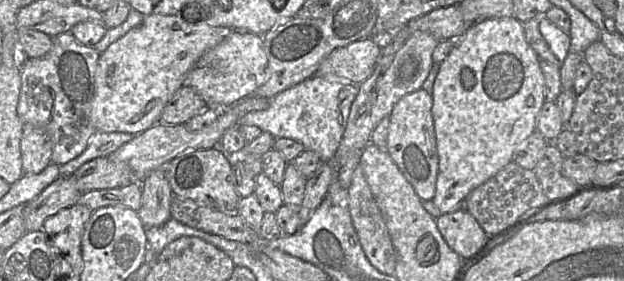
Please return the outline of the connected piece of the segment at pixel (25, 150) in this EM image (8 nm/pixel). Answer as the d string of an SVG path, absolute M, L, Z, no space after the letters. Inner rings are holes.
M24 124L21 138L21 158L24 174L41 173L51 163L52 143L41 128Z

